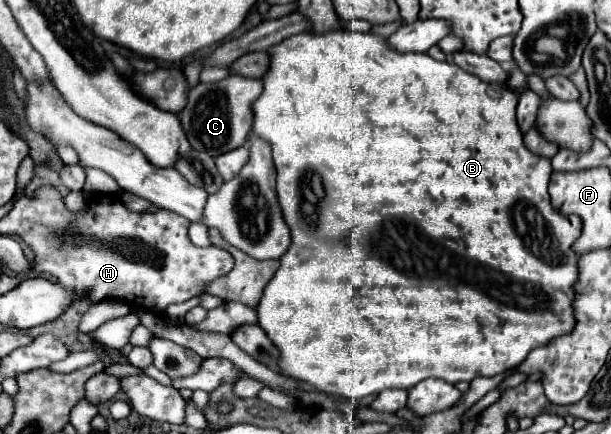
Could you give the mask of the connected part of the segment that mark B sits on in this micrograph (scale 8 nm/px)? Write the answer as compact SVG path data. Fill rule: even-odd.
M340 27L324 35L300 33L266 51L270 53L270 67L262 77L262 95L252 103L252 133L272 147L278 171L278 201L292 231L292 245L280 257L280 267L268 281L256 311L258 325L280 351L278 369L282 375L306 381L332 397L360 401L376 397L384 389L410 389L428 377L458 383L482 375L500 375L518 367L532 349L574 329L570 307L574 299L572 287L578 279L578 255L572 251L572 243L578 239L580 219L562 217L552 209L548 199L552 165L550 159L534 157L524 147L516 123L516 93L500 83L480 81L458 65L436 61L428 53L398 53L390 49L384 37L370 31L356 33Z

